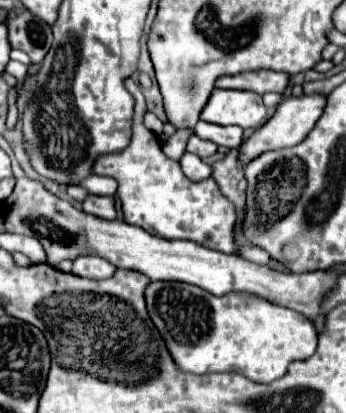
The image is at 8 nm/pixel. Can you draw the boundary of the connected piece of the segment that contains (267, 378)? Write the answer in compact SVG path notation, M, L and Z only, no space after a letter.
M151 282L145 292L147 310L163 336L173 360L185 372L209 374L209 372L237 372L253 382L273 382L287 372L287 366L295 360L309 358L317 348L315 326L299 312L283 306L275 306L263 298L241 298L235 294L213 296L201 288L183 282Z

